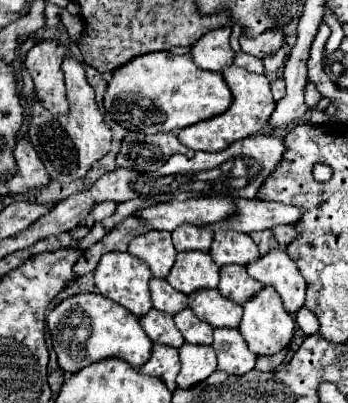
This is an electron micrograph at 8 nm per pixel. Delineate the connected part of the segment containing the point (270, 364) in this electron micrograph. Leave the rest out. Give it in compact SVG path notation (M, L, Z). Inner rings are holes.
M280 351L278 355L270 355L270 357L258 357L256 359L256 367L258 371L274 371L282 365L282 361L286 359L286 351Z

